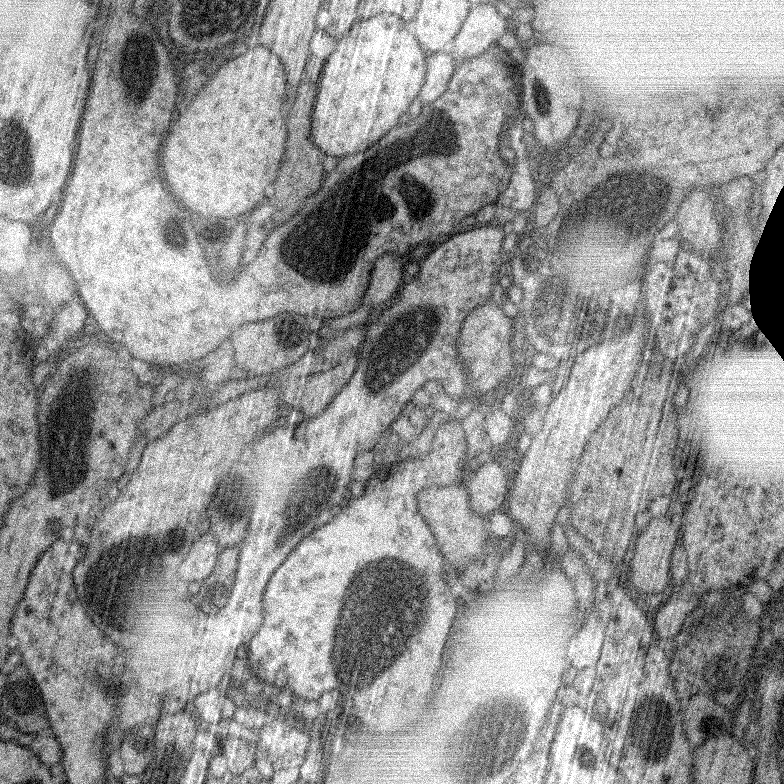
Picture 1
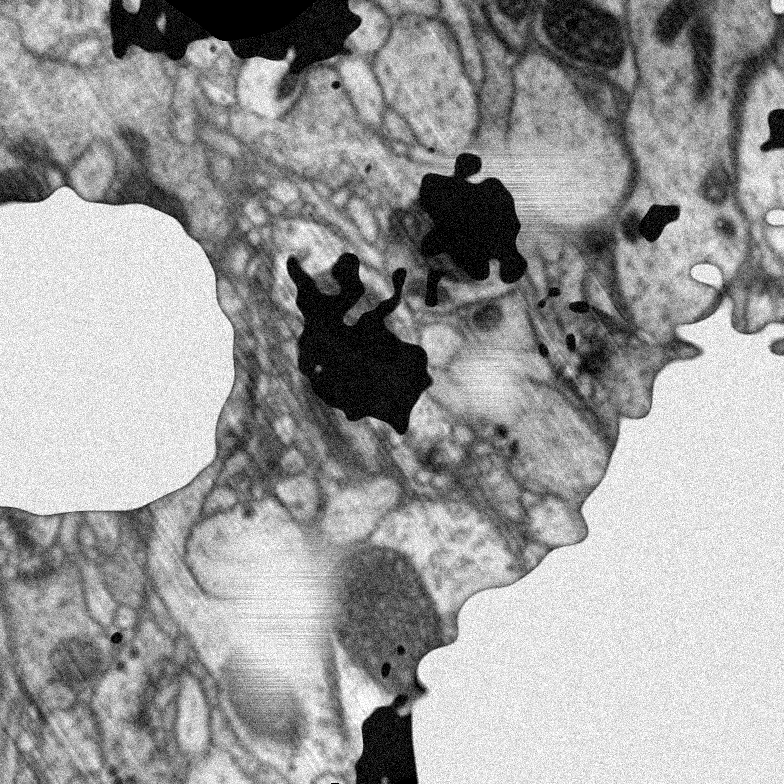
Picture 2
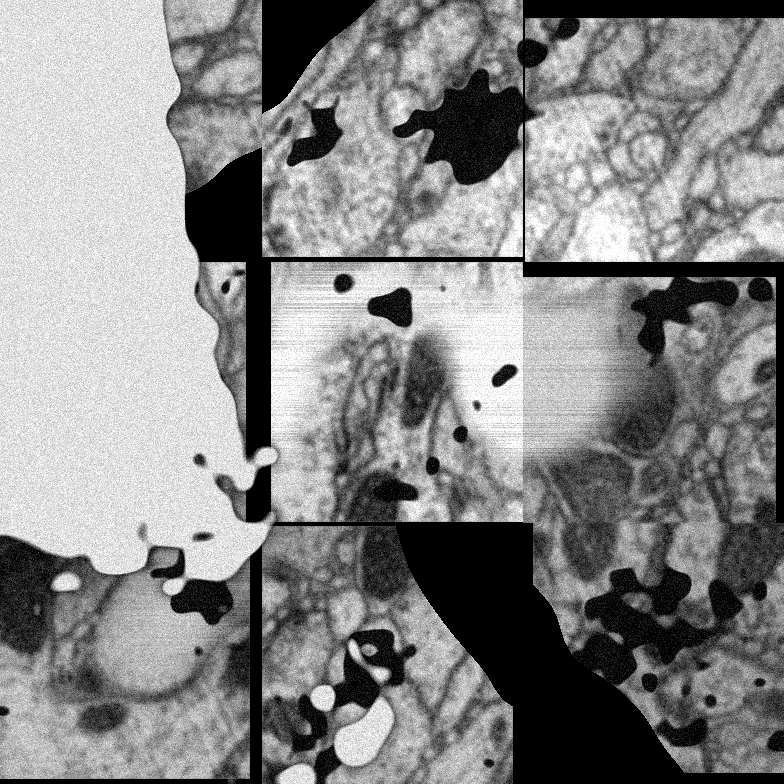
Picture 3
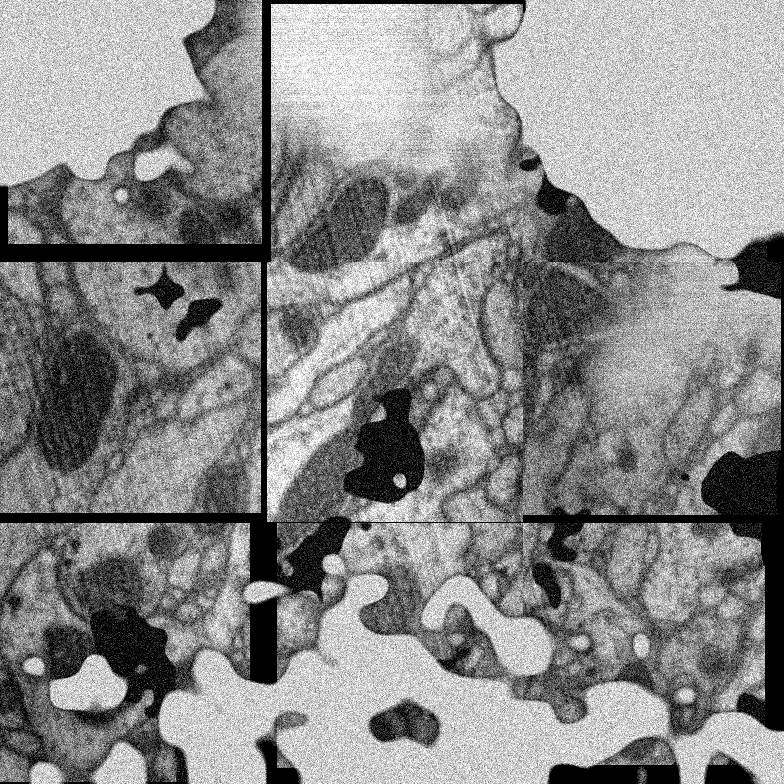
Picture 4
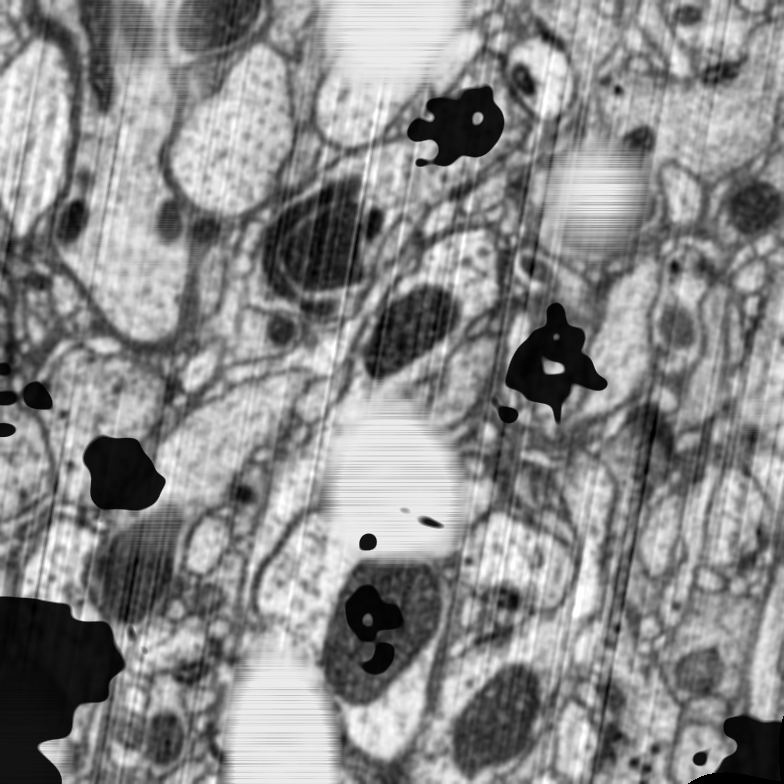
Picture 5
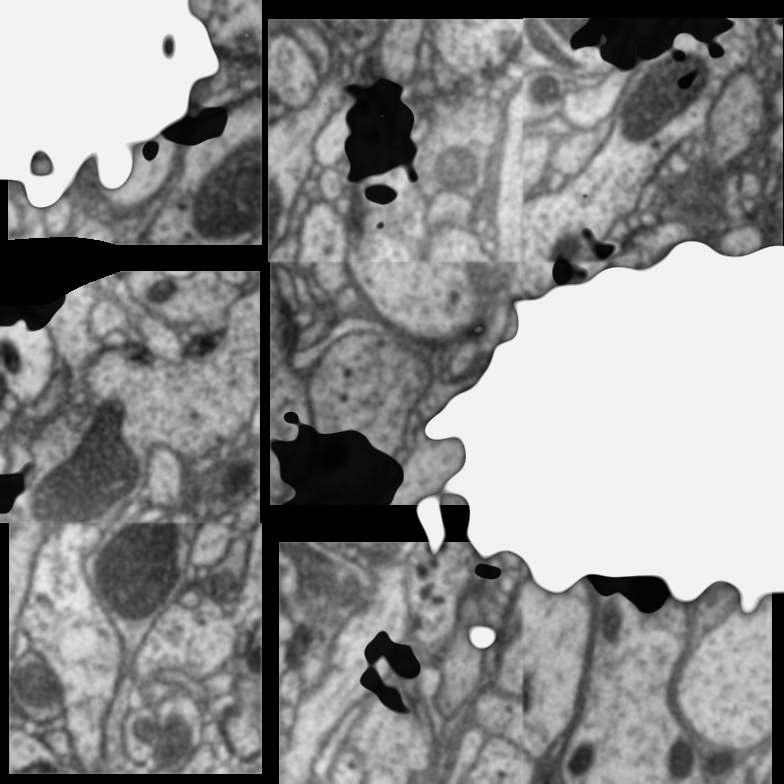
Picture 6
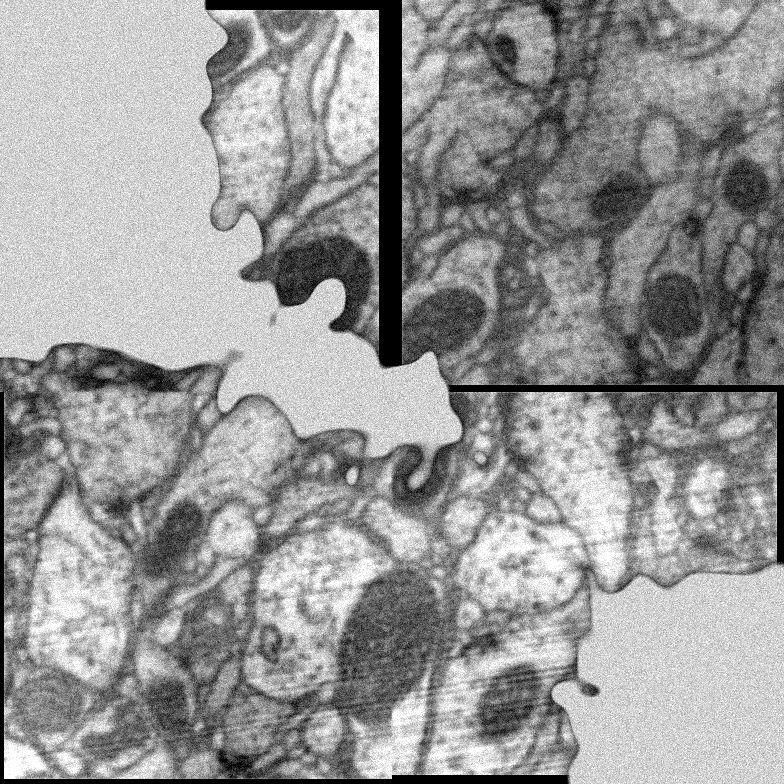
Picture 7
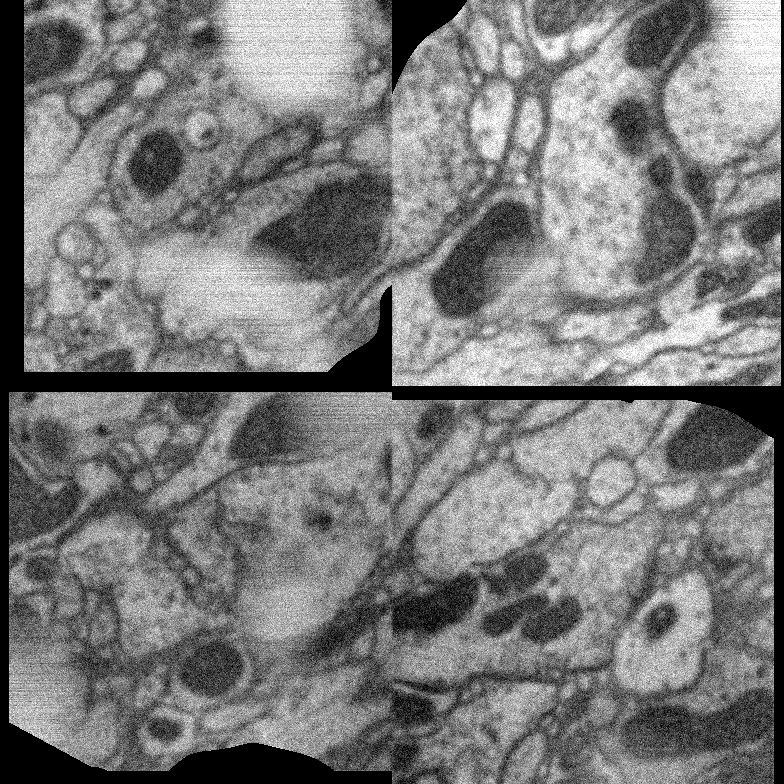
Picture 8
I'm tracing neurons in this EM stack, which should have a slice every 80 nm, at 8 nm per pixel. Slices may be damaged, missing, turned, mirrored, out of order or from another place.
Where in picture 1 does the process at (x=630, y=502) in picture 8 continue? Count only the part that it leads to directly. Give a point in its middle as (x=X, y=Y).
(x=439, y=68)

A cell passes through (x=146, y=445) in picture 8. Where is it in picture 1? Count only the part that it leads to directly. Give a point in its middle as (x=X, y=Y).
(x=201, y=560)

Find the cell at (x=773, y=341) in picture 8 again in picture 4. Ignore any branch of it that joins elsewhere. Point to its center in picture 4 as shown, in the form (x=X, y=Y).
(x=332, y=388)

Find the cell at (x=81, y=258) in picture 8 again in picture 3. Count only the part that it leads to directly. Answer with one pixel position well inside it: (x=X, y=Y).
(x=647, y=151)

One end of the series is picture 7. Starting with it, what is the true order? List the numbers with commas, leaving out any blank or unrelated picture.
7, 2, 5, 6, 1, 3, 4, 8

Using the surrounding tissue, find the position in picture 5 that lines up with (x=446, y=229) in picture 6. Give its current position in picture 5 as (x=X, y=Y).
(x=701, y=733)

